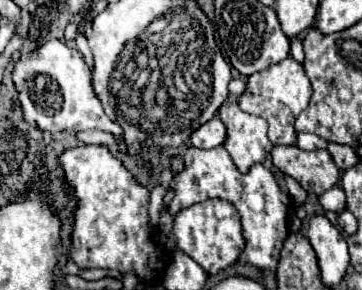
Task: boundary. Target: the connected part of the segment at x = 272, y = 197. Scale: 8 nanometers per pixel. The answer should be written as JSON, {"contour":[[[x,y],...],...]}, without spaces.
{"contour":[[[187,147],[185,169],[173,177],[171,189],[175,191],[169,203],[171,215],[175,215],[183,207],[189,207],[193,203],[201,203],[207,199],[215,199],[215,197],[233,203],[243,223],[245,251],[241,253],[241,257],[261,269],[277,267],[283,241],[289,235],[287,221],[289,221],[289,211],[291,211],[291,199],[287,193],[279,189],[273,173],[267,167],[257,163],[251,167],[247,175],[243,175],[237,171],[235,163],[231,161],[229,153],[223,147],[213,147],[213,149]]]}

